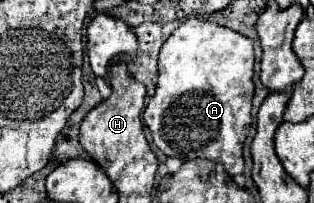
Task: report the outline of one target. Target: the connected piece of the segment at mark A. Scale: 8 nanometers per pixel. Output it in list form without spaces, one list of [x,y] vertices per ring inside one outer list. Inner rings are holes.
[[[188,17],[162,45],[156,93],[144,111],[144,123],[160,153],[190,161],[196,157],[222,163],[228,175],[244,171],[242,147],[252,125],[254,47],[244,35]]]

